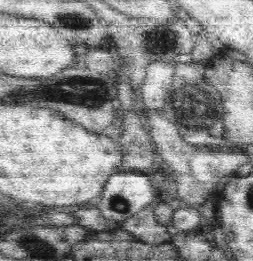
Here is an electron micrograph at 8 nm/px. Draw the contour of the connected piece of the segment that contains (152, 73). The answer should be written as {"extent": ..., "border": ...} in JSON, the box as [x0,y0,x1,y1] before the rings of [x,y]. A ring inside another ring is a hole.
{"extent":[140,60,174,112],"border":[[[159,60],[146,67],[146,79],[140,88],[145,110],[154,109],[161,112],[163,109],[174,79],[174,64],[174,61]]]}

